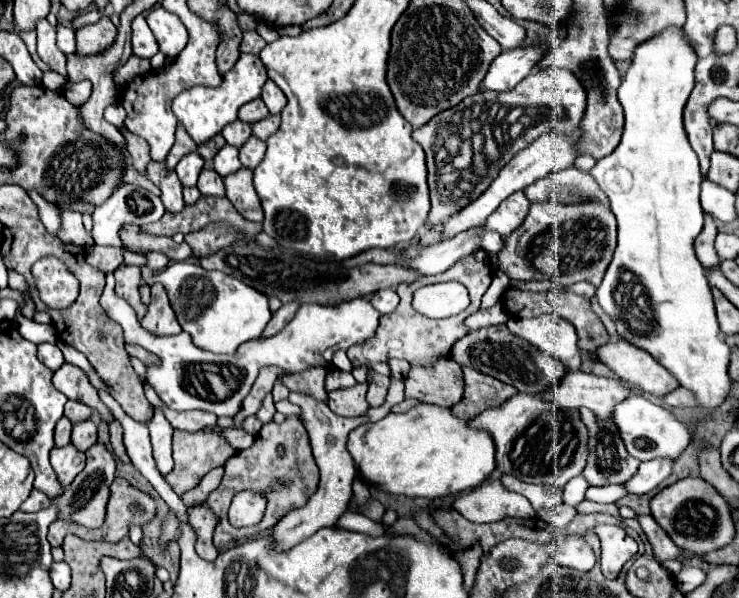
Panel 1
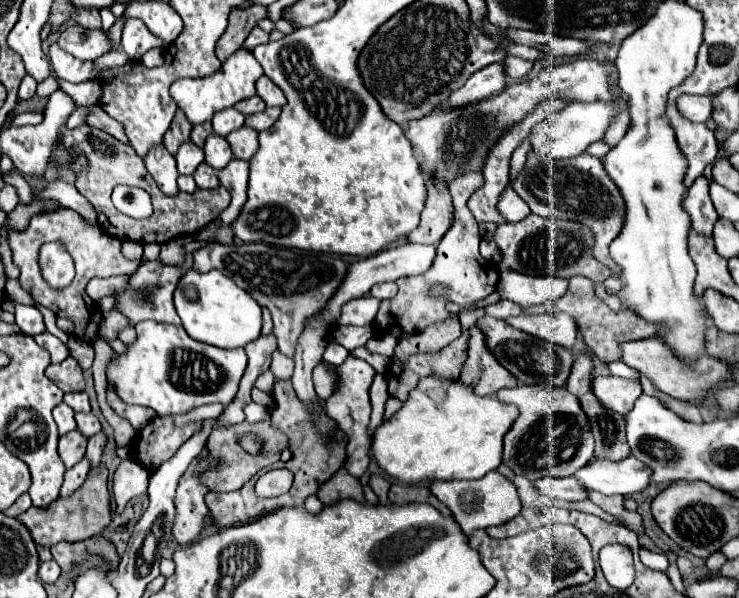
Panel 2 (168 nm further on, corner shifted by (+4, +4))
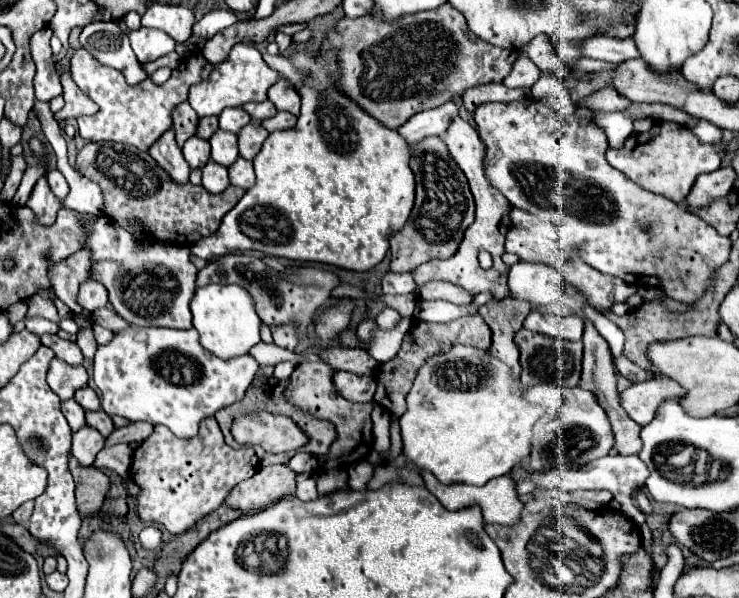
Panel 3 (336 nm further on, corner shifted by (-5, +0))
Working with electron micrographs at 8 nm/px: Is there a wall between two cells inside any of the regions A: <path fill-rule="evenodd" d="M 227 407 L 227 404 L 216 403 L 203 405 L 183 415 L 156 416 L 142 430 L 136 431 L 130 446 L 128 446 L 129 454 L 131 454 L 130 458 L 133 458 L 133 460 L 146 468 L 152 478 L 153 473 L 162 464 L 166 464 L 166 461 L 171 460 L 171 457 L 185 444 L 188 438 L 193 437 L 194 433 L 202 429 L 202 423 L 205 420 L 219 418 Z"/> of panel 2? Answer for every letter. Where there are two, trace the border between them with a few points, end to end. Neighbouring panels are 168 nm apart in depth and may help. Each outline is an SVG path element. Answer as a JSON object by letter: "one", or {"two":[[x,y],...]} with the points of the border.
{"A":{"two":[[172,415],[171,417],[176,424],[197,421],[199,419],[202,422]]}}

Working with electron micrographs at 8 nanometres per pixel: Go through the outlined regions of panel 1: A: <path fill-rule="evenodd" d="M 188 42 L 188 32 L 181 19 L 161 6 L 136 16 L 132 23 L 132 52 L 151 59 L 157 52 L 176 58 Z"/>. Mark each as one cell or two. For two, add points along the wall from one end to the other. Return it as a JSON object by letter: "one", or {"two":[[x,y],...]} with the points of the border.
{"A":{"two":[[145,14],[148,28],[160,50]]}}

